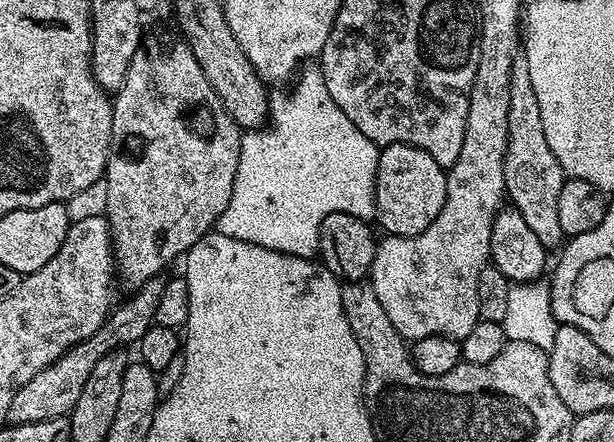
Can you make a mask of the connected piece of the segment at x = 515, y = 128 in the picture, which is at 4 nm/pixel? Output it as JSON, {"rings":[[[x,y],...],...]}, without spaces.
{"rings":[[[517,55],[510,71],[510,123],[504,160],[504,192],[511,206],[520,212],[522,219],[526,219],[530,231],[538,235],[545,247],[559,246],[565,240],[558,220],[558,195],[565,179],[564,168],[558,163],[554,151],[550,151],[550,143],[546,143],[546,131],[542,131],[542,107],[538,107],[530,83],[528,60]]]}

